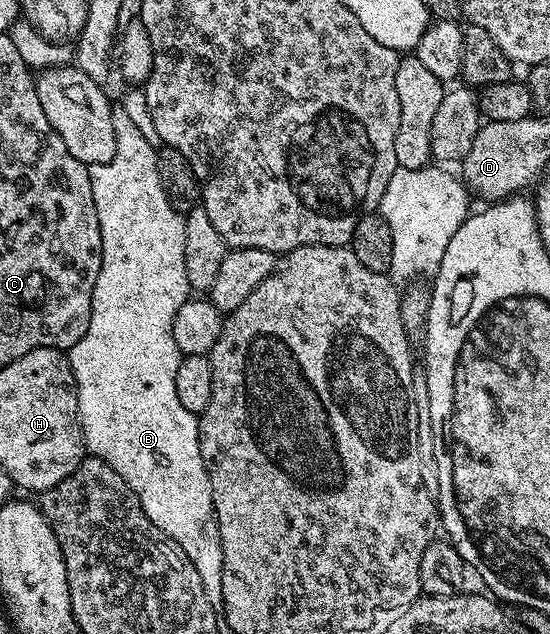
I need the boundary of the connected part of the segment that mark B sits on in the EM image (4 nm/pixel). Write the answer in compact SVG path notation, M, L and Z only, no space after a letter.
M114 107L113 121L115 158L106 164L88 165L91 194L95 198L101 231L101 269L99 278L95 278L91 298L91 322L87 334L83 334L83 338L79 338L67 352L77 383L81 439L84 451L109 463L111 470L115 470L115 474L119 474L137 495L147 518L151 518L151 522L170 536L187 558L191 558L195 570L199 570L211 606L220 609L223 550L221 537L217 534L211 482L207 466L203 466L198 417L183 410L183 402L179 402L179 394L175 394L175 370L179 370L182 357L179 346L175 346L175 314L179 314L179 306L191 296L185 261L187 225L159 178L157 148L143 138L143 133L136 128L135 122L131 122L124 108Z

